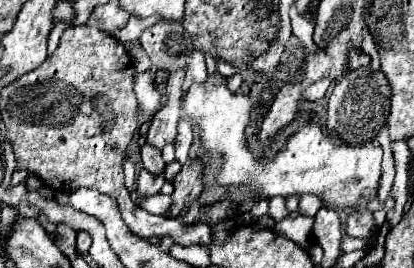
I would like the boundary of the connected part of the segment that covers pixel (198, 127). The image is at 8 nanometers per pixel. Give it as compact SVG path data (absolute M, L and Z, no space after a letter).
M211 73L205 83L195 83L185 93L185 97L181 99L181 117L185 117L185 115L191 117L193 133L203 143L203 149L207 153L221 153L223 155L225 163L223 163L223 167L221 167L221 171L217 175L217 185L221 185L221 187L245 185L245 187L249 187L257 195L267 195L267 197L281 195L285 199L291 197L291 195L301 197L303 193L313 193L313 195L317 195L317 197L323 199L323 205L325 207L339 207L339 209L371 209L371 211L377 211L381 207L385 207L385 211L391 211L393 209L393 197L391 195L389 195L389 199L383 205L379 203L379 199L367 201L367 199L361 197L361 191L363 189L377 189L379 187L383 151L381 151L381 147L379 147L377 141L367 141L365 145L357 145L357 147L345 145L345 143L339 143L339 139L333 133L325 133L325 129L321 129L317 123L309 123L303 129L299 129L295 135L289 137L289 149L281 151L277 155L277 159L275 157L273 159L271 157L255 159L253 153L249 151L247 139L245 139L245 129L249 125L249 115L251 115L249 97L231 93L225 87L223 77L219 73Z

